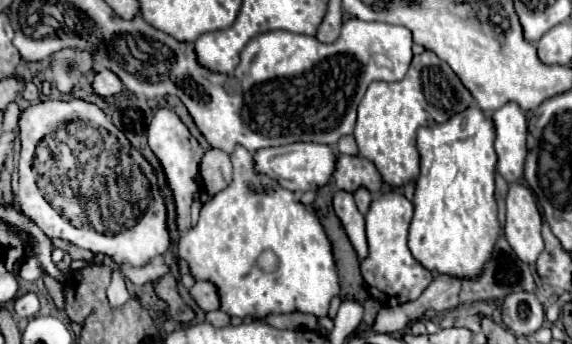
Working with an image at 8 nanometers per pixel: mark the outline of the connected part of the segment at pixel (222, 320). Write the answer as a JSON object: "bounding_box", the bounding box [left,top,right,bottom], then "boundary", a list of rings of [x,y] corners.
{"bounding_box":[207,309,231,327],"boundary":[[[221,309],[207,313],[207,321],[211,325],[215,325],[215,327],[227,327],[227,325],[231,325],[231,317],[225,311],[221,311]]]}

